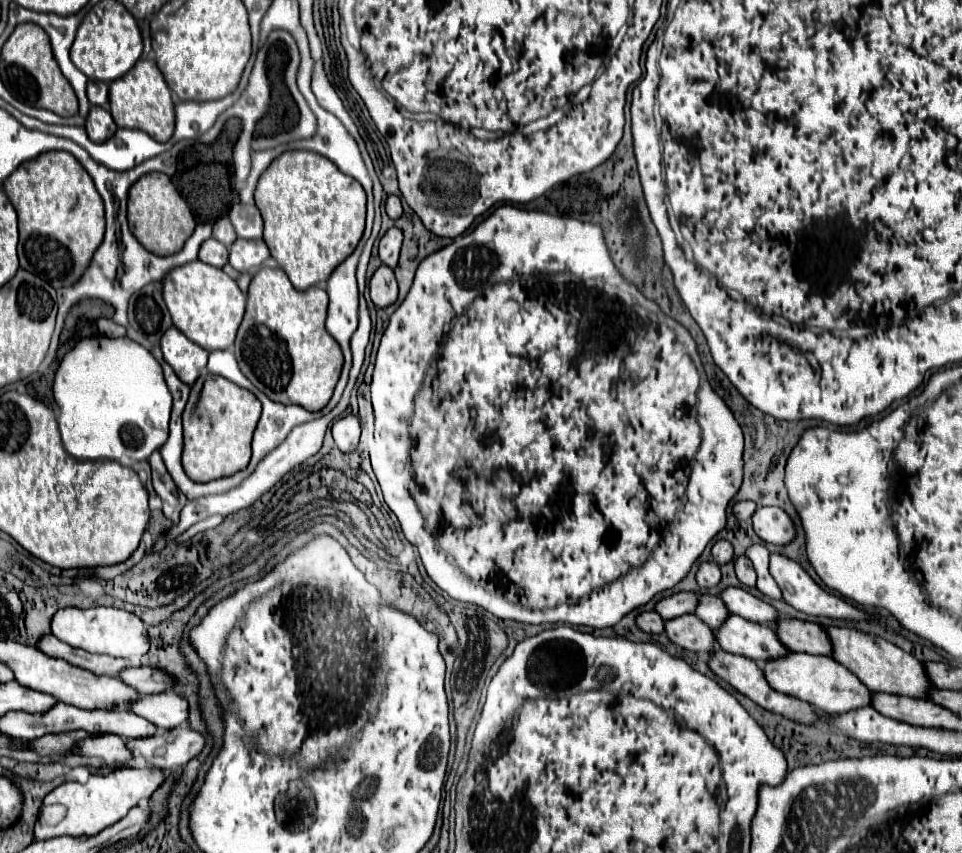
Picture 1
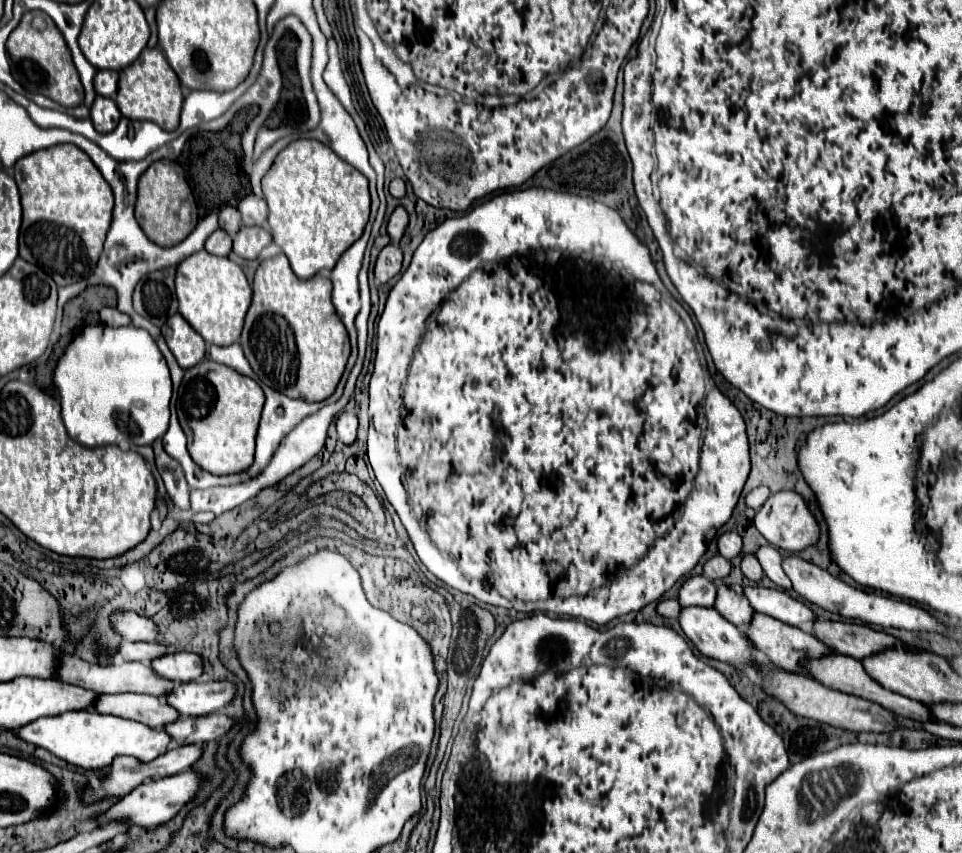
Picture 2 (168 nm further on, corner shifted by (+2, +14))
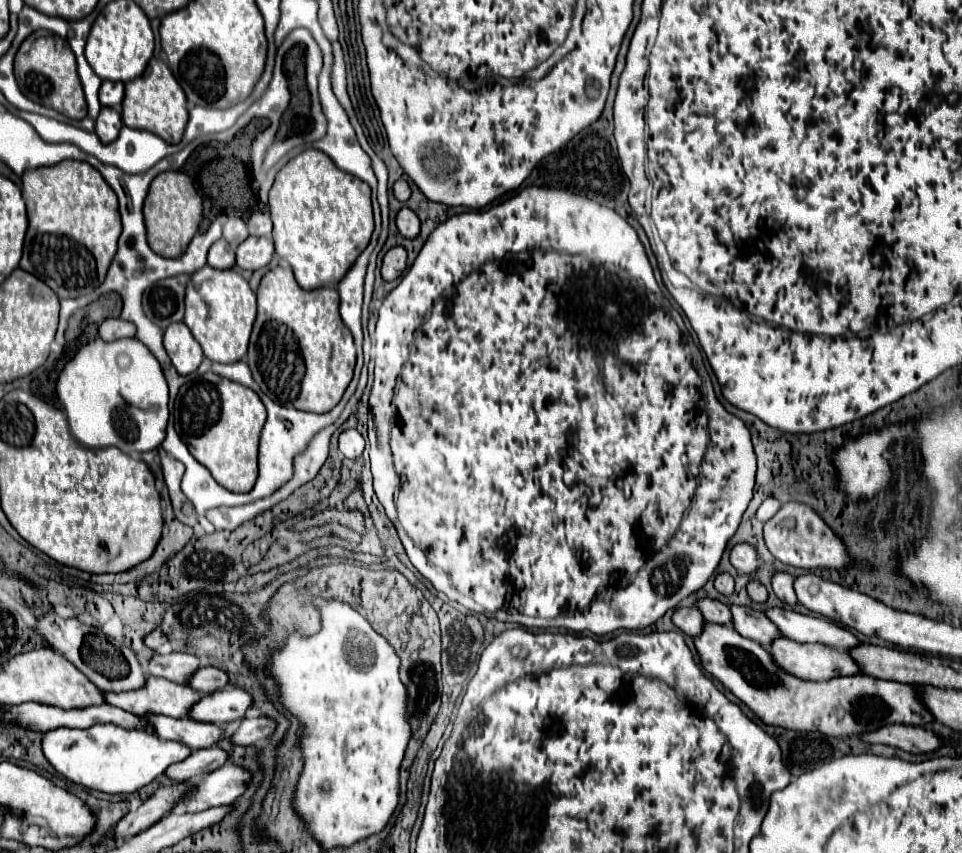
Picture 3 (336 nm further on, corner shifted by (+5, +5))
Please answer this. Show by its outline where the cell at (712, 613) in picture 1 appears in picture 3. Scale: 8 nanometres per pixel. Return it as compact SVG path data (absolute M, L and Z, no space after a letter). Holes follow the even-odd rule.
M731 606L733 612L733 628L743 634L745 638L757 640L761 646L771 646L777 638L781 638L779 628L757 610L751 610L747 606Z

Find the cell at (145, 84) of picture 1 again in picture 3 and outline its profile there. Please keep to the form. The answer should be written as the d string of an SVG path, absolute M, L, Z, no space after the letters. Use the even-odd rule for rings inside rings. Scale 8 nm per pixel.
M151 60L145 68L143 76L131 80L125 84L125 98L123 98L123 122L129 128L141 128L157 134L167 144L179 144L185 132L185 126L189 122L187 112L187 98L183 88L175 82L175 76L171 74L169 66L161 60Z

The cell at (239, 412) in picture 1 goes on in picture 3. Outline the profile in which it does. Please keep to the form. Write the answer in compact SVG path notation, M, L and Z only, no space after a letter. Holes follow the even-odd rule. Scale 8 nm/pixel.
M213 372L195 374L181 386L175 408L175 430L191 446L193 458L209 468L213 478L231 492L249 492L257 480L257 448L267 412L261 398L247 386Z

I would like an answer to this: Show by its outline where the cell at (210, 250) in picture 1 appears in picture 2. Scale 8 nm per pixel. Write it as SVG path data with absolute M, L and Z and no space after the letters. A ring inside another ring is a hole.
M216 229L204 243L204 249L212 255L220 255L226 257L232 251L232 237L228 233L224 233L224 229Z

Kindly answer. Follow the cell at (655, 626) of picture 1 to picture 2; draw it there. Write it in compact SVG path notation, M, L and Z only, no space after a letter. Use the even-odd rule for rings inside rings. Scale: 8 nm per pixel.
M668 599L668 601L660 601L658 605L656 605L656 613L658 615L662 615L662 617L666 617L666 619L676 619L678 617L678 613L680 613L680 605L678 605L678 601L676 599Z

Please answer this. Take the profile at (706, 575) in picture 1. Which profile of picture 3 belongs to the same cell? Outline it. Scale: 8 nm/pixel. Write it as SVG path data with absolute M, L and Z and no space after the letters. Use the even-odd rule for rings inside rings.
M727 572L725 574L719 574L715 578L715 588L717 588L717 592L721 592L725 596L731 596L733 590L735 590L735 582L733 582L731 574L727 574Z

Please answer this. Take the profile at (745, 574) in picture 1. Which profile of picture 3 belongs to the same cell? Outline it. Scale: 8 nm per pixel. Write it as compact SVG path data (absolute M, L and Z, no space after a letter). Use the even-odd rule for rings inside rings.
M751 580L751 582L749 582L747 592L749 592L749 596L751 596L753 602L759 602L759 604L761 604L761 602L767 600L767 590L765 590L765 586L763 586L761 582L757 582L757 580Z

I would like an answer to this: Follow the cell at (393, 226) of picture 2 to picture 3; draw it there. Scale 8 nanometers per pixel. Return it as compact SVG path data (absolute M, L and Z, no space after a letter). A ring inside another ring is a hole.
M401 208L397 214L397 228L405 238L415 238L421 230L421 222L413 210Z

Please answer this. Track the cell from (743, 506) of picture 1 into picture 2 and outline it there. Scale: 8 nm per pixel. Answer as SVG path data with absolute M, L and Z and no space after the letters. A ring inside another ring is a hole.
M756 487L746 495L746 505L752 509L760 509L768 497L770 497L770 491L766 487Z

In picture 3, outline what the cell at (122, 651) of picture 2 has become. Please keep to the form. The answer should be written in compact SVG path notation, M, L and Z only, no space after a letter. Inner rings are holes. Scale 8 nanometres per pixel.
M171 652L171 654L157 654L151 658L147 664L147 672L157 678L167 678L173 682L189 684L189 678L193 672L201 668L201 660L195 654L181 654L181 652Z

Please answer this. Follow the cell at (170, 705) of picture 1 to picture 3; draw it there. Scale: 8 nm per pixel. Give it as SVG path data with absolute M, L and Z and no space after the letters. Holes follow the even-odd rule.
M227 685L215 694L203 696L201 702L191 708L191 718L221 726L233 720L241 720L251 706L253 696L249 692L234 685Z

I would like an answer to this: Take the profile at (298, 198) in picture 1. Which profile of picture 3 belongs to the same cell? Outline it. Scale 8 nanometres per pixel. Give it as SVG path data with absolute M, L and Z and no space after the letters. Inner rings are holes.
M309 148L289 160L269 192L275 252L293 268L305 290L339 284L375 230L371 188L367 182L339 170L325 152Z

